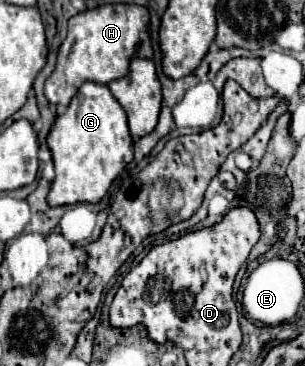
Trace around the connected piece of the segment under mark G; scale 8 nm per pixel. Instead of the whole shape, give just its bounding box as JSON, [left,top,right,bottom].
[48,82,134,208]

